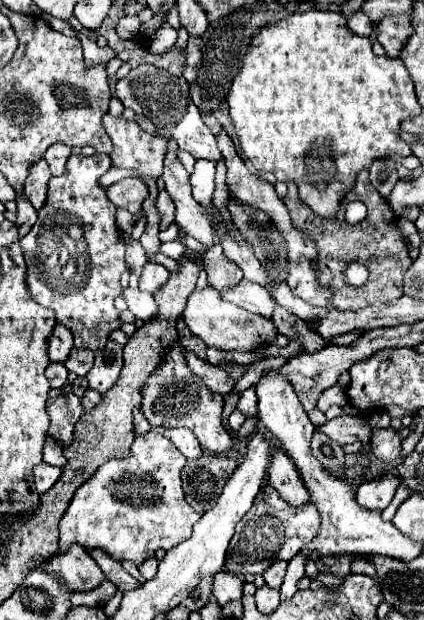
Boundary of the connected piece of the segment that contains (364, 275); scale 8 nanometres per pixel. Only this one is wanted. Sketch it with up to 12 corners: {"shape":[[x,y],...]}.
{"shape":[[348,263],[344,281],[362,287],[370,271],[366,265]]}

